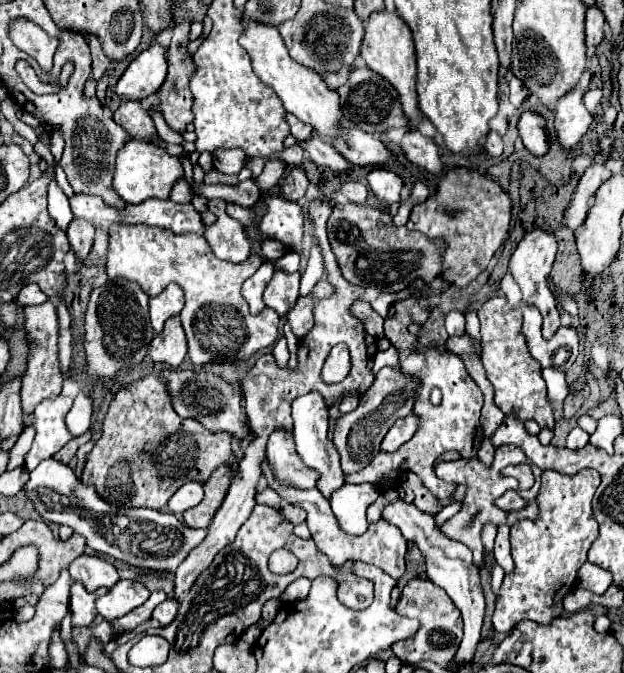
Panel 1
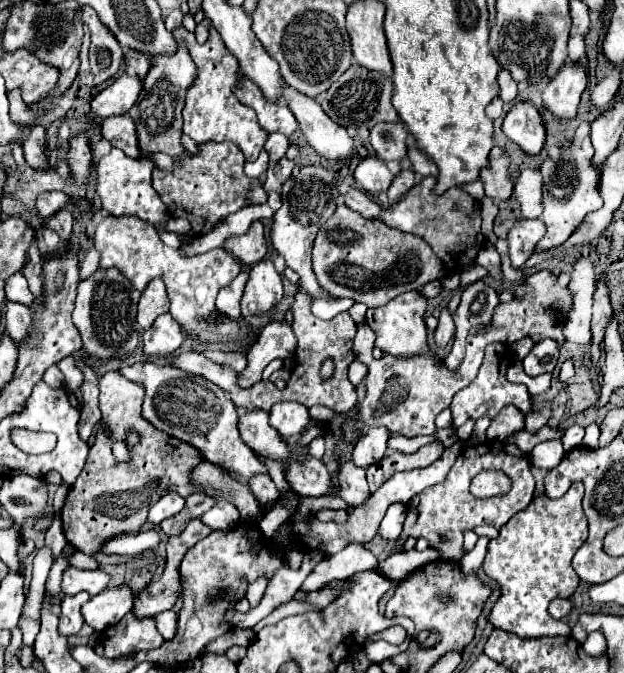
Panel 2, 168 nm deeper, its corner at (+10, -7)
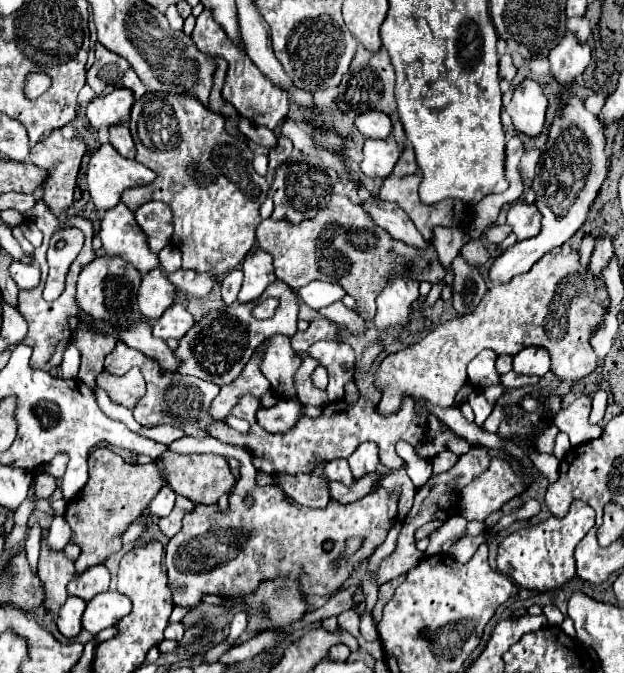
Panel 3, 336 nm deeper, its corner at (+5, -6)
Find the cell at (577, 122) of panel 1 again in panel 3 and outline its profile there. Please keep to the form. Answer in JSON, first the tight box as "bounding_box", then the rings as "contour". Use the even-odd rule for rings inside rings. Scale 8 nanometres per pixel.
{"bounding_box":[550,33,590,87],"contour":[[[566,33],[562,41],[550,51],[550,73],[562,87],[572,87],[576,77],[582,75],[590,63],[590,47],[576,41]]]}

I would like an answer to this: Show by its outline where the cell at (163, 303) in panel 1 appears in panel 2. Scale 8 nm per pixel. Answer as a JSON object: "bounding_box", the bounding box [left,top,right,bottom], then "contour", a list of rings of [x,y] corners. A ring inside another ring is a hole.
{"bounding_box":[137,278,169,330],"contour":[[[153,278],[149,282],[147,290],[141,294],[139,310],[137,310],[137,322],[143,330],[147,330],[153,324],[153,320],[165,312],[169,312],[169,298],[167,298],[165,284],[159,278]]]}

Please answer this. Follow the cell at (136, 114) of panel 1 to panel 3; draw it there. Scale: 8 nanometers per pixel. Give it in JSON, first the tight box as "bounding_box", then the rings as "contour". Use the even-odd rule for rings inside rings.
{"bounding_box":[110,125,136,159],"contour":[[[112,125],[110,129],[110,143],[114,145],[114,149],[126,157],[126,159],[134,159],[136,149],[134,149],[134,141],[130,135],[130,129],[126,125]]]}

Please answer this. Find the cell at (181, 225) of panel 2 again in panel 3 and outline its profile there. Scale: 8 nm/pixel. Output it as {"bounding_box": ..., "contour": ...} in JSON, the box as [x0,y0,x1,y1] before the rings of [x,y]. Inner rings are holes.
{"bounding_box":[136,201,172,251],"contour":[[[150,201],[144,203],[138,211],[136,211],[136,221],[138,225],[142,225],[144,233],[148,235],[148,245],[154,251],[160,251],[162,247],[166,247],[172,239],[172,211],[166,203],[162,201]]]}

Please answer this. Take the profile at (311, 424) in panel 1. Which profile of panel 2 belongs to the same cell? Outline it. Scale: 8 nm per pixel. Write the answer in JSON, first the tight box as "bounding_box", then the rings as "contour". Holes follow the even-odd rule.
{"bounding_box":[269,402,309,436],"contour":[[[279,402],[269,410],[269,422],[281,436],[295,436],[309,424],[309,412],[297,402]]]}

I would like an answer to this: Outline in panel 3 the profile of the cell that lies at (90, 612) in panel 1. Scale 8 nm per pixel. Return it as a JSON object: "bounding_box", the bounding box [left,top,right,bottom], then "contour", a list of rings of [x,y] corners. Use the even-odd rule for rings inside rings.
{"bounding_box":[58,597,86,639],"contour":[[[68,597],[66,605],[60,609],[60,619],[58,619],[58,629],[64,637],[74,639],[82,631],[82,615],[86,609],[86,601],[80,597]]]}

